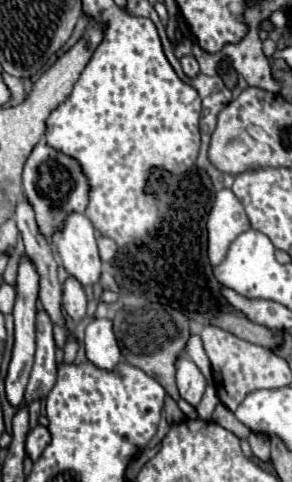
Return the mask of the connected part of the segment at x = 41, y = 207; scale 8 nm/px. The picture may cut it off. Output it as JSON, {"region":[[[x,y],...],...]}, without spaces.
{"region":[[[39,141],[35,149],[31,151],[27,163],[25,163],[25,175],[23,175],[23,189],[33,205],[37,209],[37,223],[41,225],[41,233],[45,237],[51,237],[57,225],[61,225],[61,217],[69,211],[85,211],[85,201],[89,193],[89,185],[85,185],[85,177],[81,173],[81,167],[71,157],[65,157],[63,153],[49,147],[45,141]]]}

